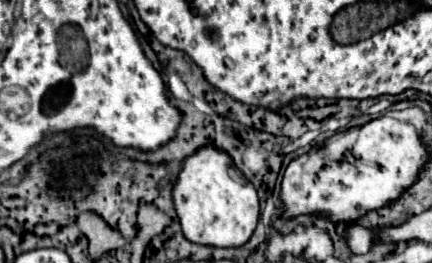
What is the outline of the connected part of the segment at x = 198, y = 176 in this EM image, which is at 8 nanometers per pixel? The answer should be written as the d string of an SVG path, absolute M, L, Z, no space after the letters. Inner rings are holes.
M202 145L188 155L180 167L172 189L172 201L184 237L210 247L244 245L258 225L260 207L254 185L242 175L230 155L214 145Z

